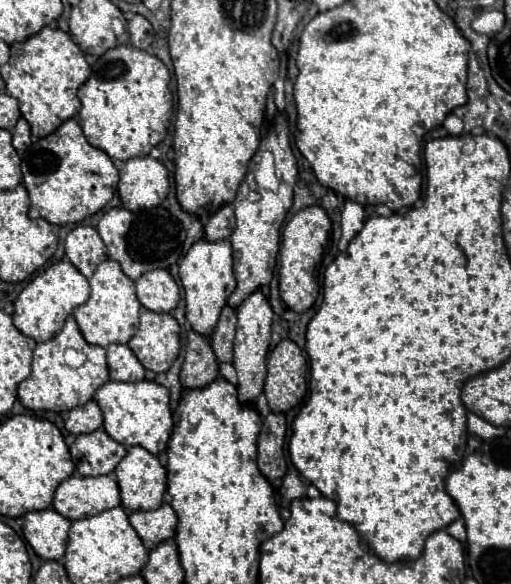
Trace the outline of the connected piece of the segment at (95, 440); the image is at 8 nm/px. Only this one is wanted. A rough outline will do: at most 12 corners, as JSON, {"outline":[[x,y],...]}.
{"outline":[[98,428],[70,454],[82,476],[114,472],[126,448]]}

